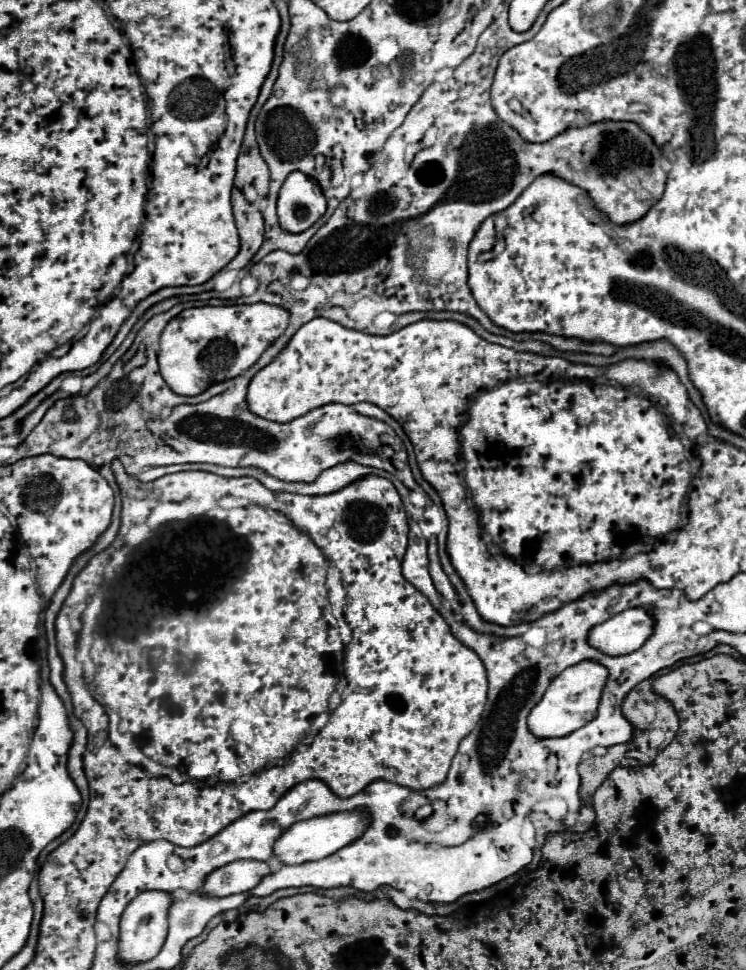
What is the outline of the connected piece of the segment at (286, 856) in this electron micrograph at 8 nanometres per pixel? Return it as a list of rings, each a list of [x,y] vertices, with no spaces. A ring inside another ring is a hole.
[[[362,809],[350,811],[350,813],[322,815],[322,817],[314,817],[314,819],[308,819],[308,821],[294,823],[292,827],[284,829],[282,835],[274,841],[274,847],[272,847],[274,859],[282,865],[300,865],[300,863],[306,863],[306,861],[324,859],[330,853],[336,853],[338,849],[348,845],[350,841],[356,841],[362,835],[362,829],[366,829],[368,823],[370,823],[370,819]]]

